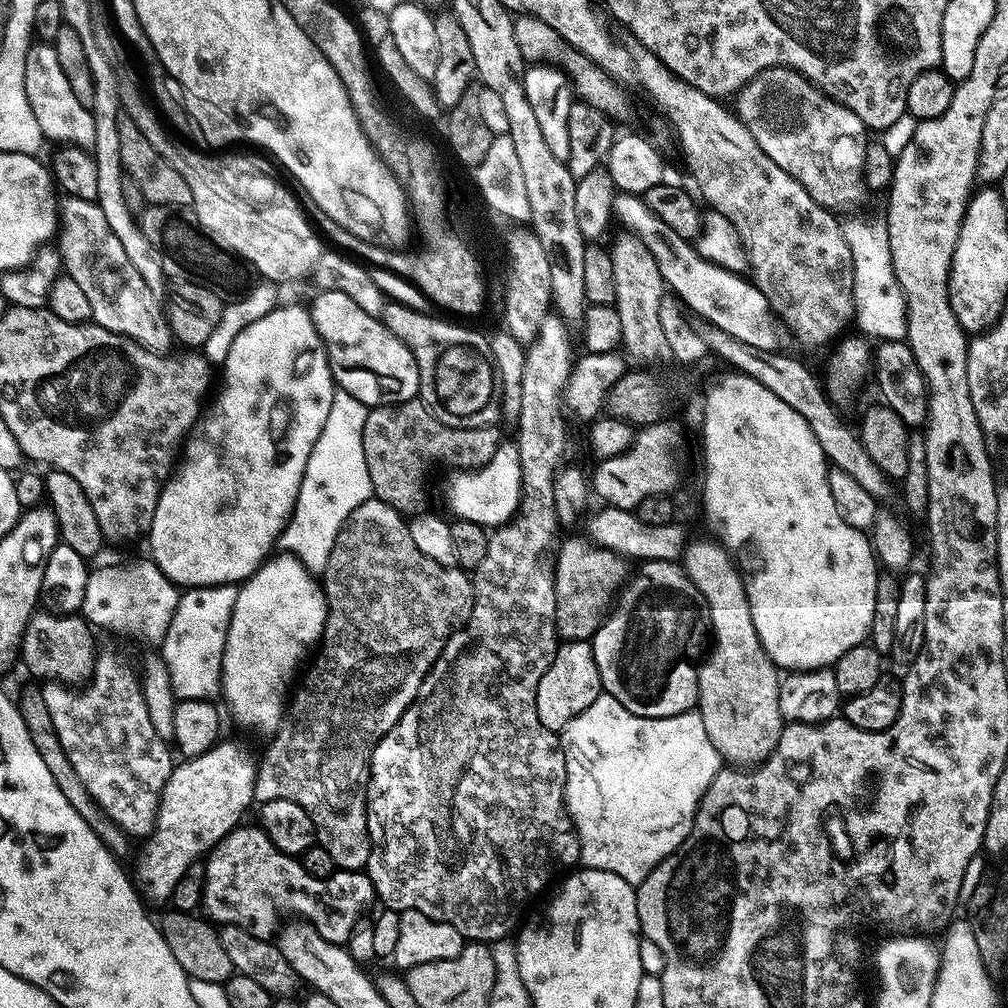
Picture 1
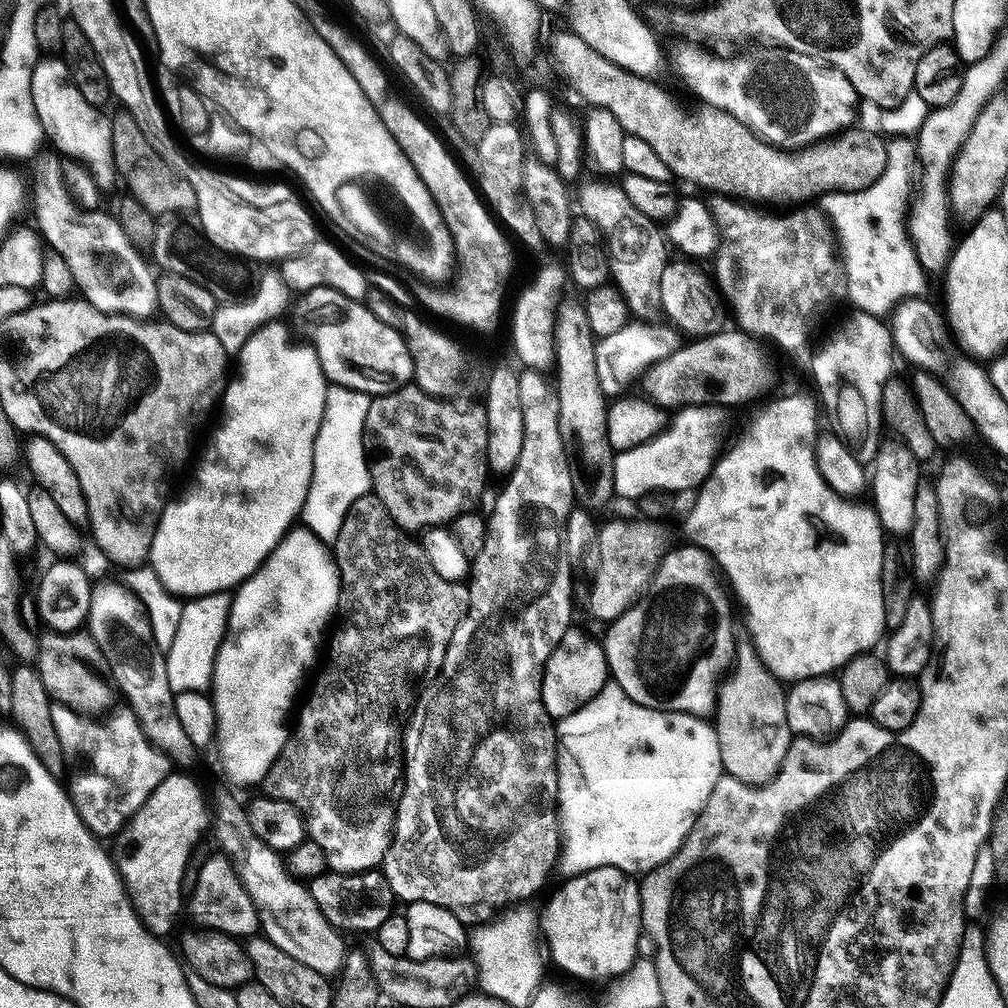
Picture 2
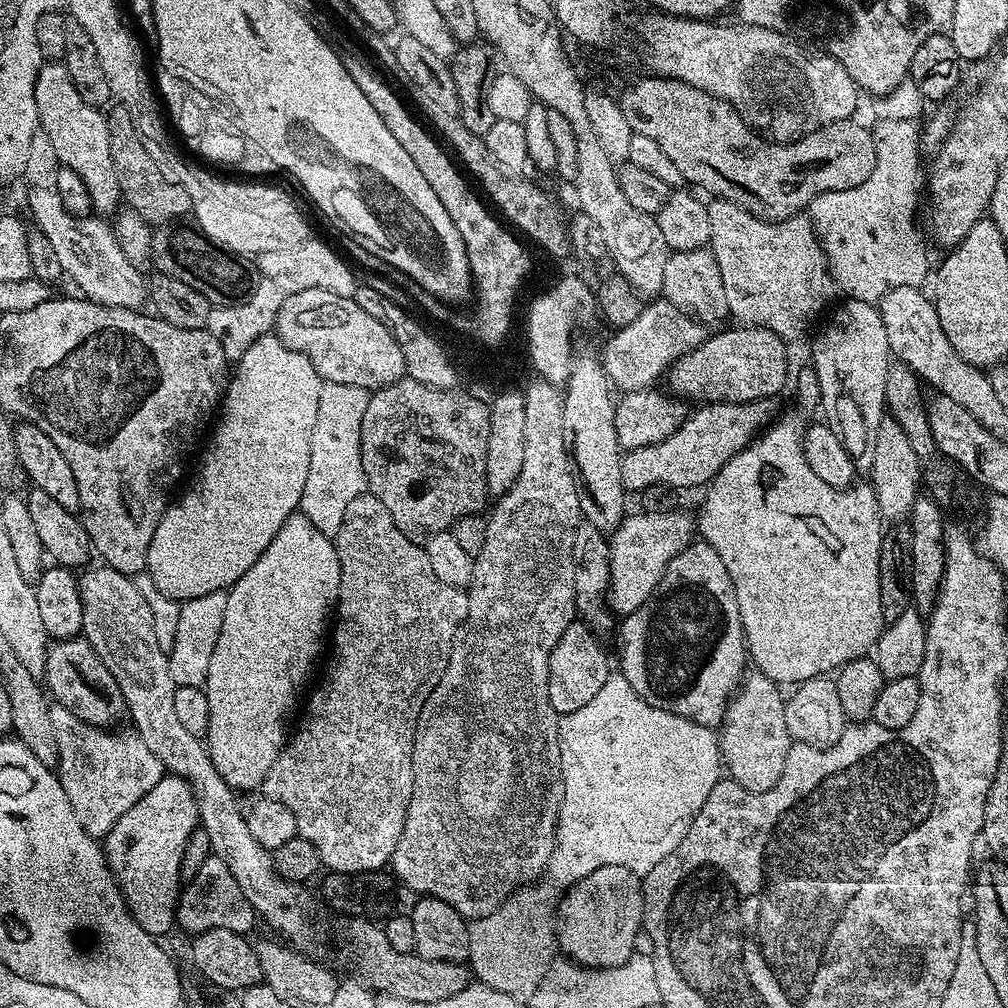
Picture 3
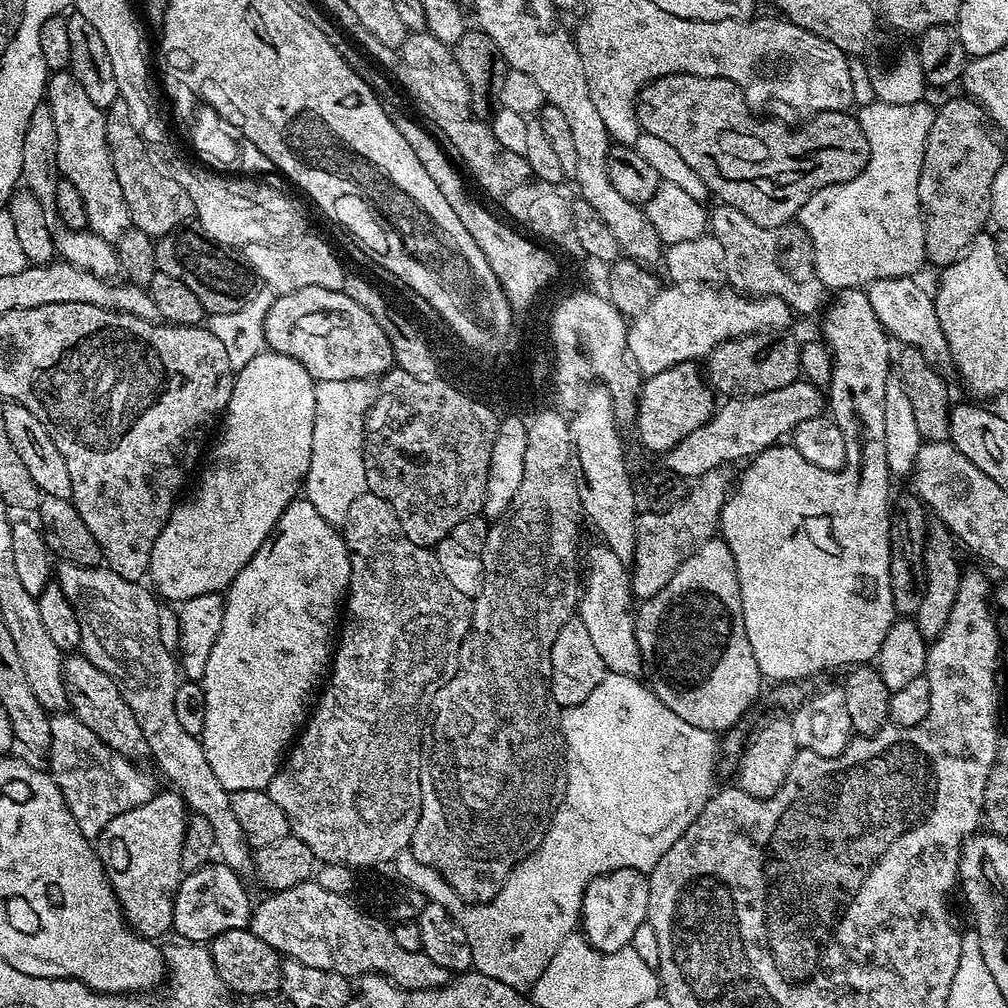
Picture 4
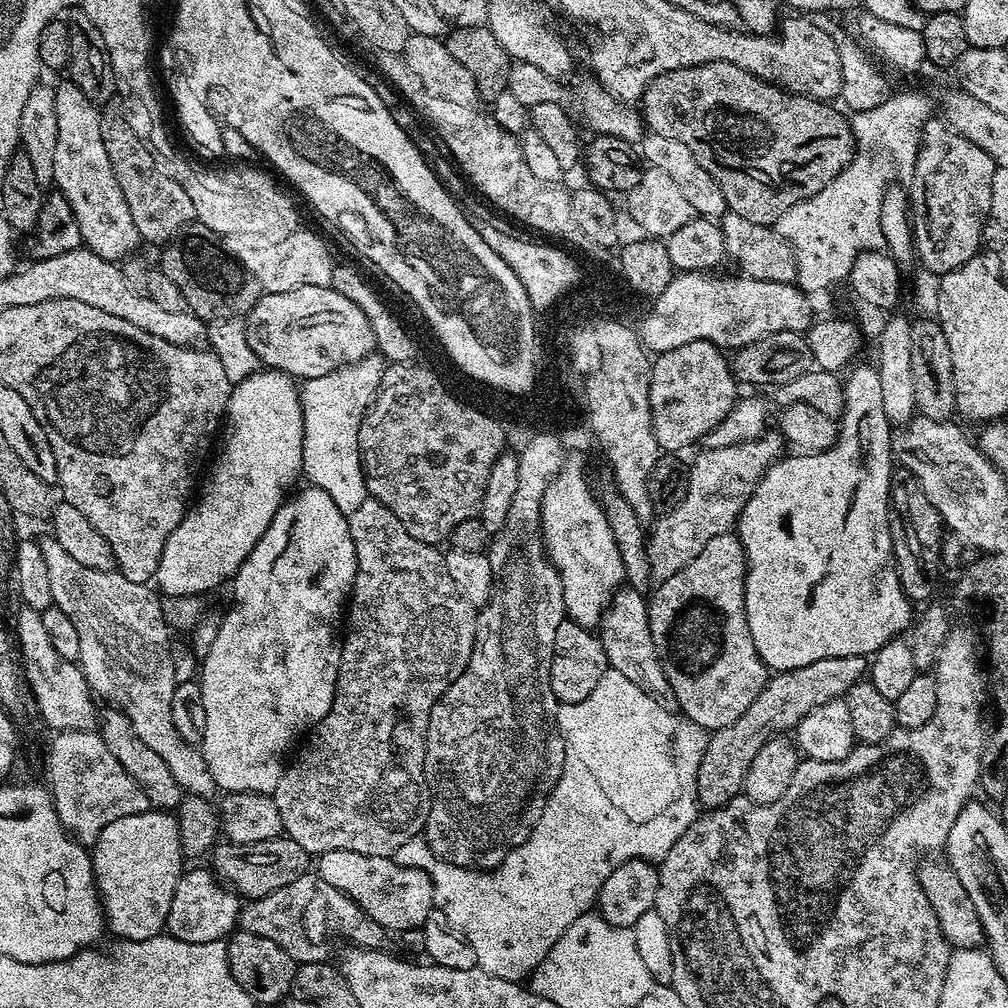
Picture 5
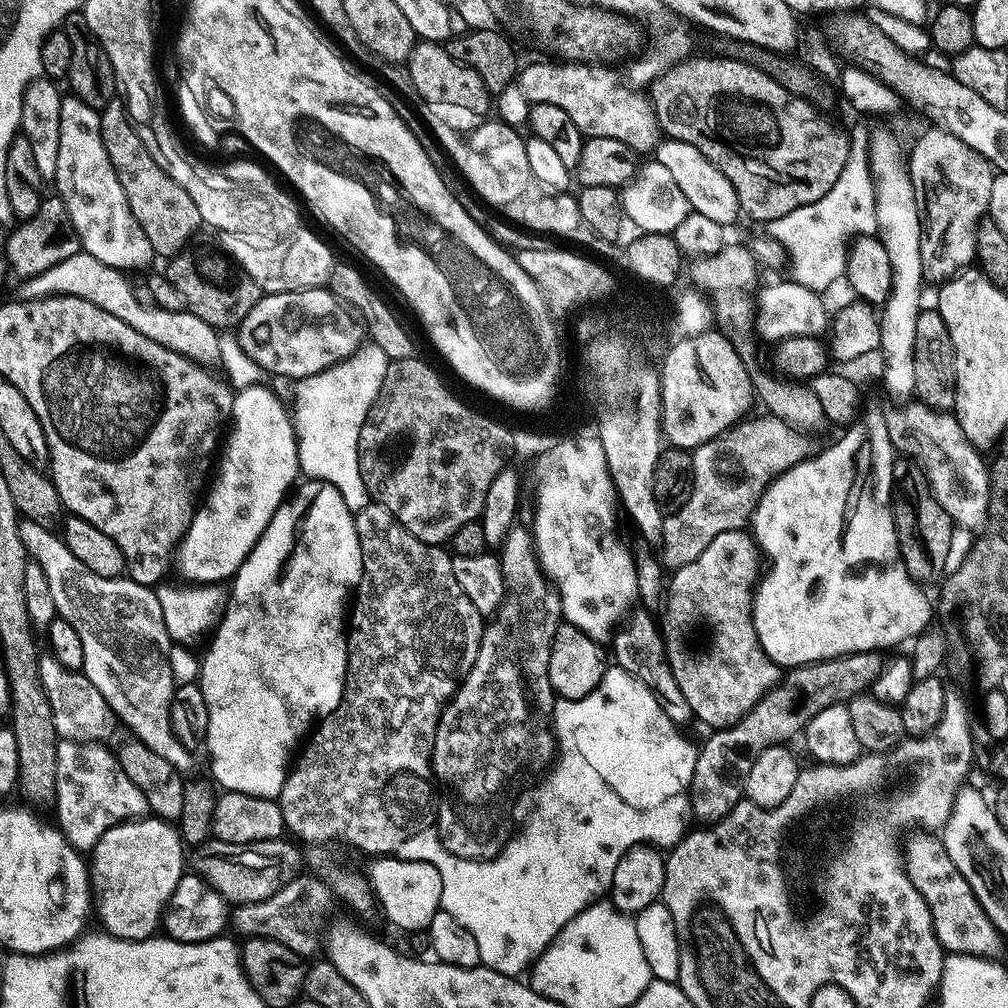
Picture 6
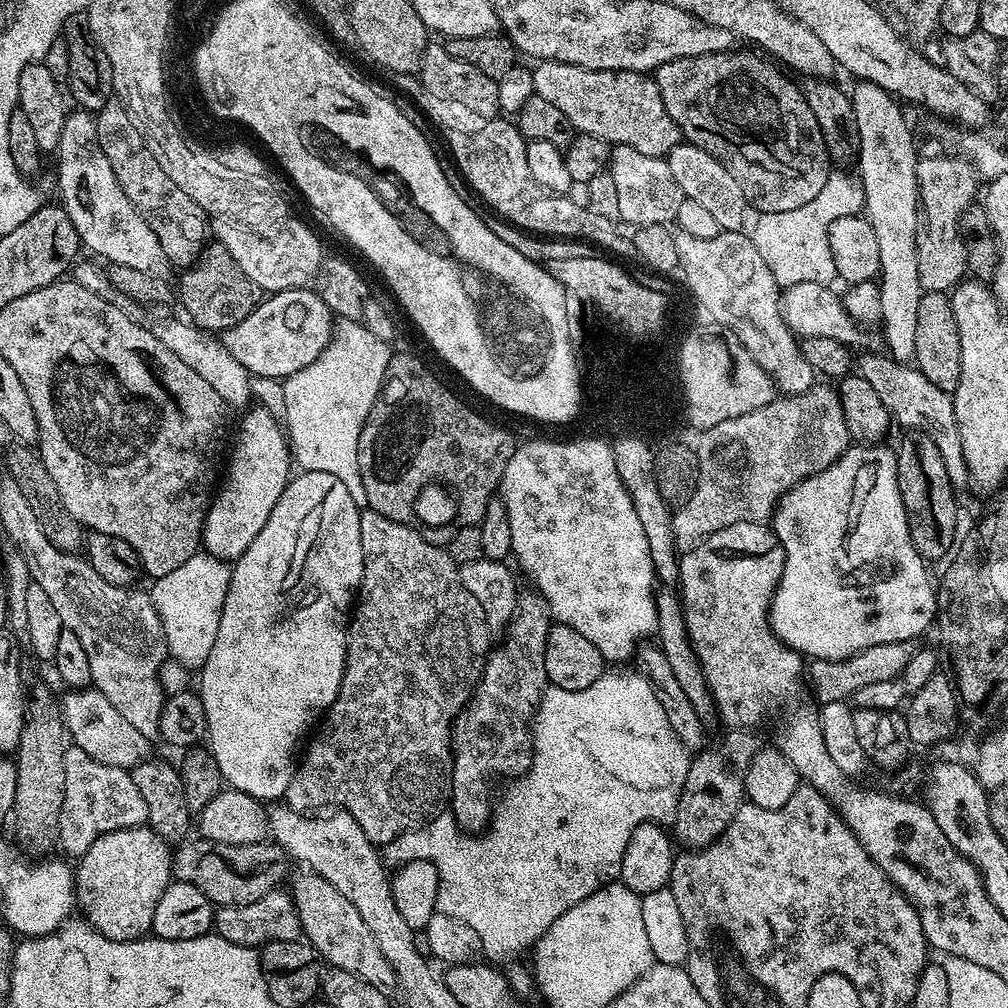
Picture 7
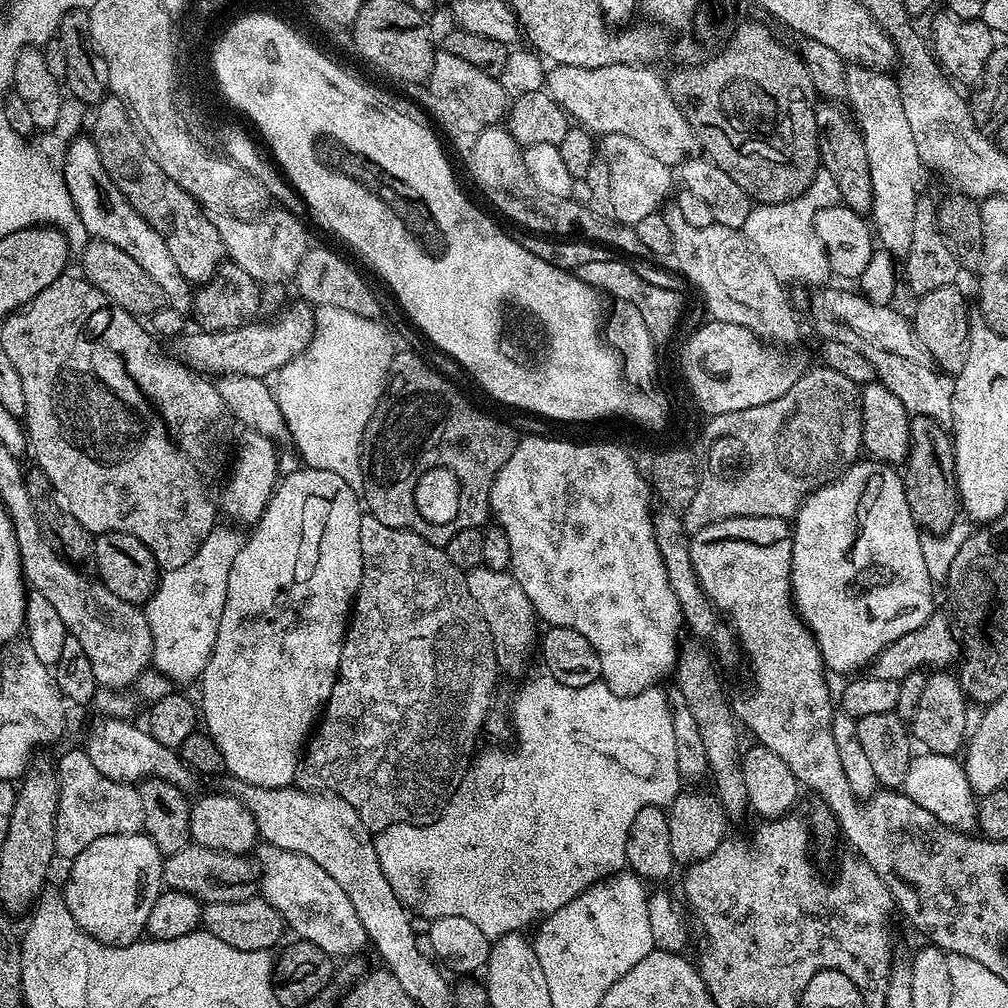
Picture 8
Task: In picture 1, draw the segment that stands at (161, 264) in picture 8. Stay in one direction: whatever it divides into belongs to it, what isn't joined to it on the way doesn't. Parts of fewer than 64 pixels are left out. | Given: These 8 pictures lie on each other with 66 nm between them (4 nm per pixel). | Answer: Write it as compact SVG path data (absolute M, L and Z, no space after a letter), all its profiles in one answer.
M36 42L24 53L24 97L30 102L30 110L34 110L34 118L38 118L38 126L42 130L44 140L57 140L60 146L87 148L94 146L94 118L92 109L82 106L70 90L70 81L62 74L62 65L58 62L55 47L48 42Z

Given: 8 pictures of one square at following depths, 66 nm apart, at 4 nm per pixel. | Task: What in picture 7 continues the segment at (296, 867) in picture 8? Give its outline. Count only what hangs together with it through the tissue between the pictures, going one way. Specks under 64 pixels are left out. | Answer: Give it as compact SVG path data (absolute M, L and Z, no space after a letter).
M315 874L303 875L290 887L290 895L300 916L303 939L319 952L325 965L346 970L351 976L385 990L393 987L395 977L390 962L386 962L386 954L378 950L378 942L374 934L370 934L366 922L362 922L362 914L358 914L354 902L334 890L326 878Z

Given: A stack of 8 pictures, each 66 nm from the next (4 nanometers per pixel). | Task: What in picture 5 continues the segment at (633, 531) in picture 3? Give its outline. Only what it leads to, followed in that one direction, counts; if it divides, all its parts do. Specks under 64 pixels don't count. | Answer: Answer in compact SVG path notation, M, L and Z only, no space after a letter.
M768 430L756 440L747 440L734 446L705 447L704 453L687 469L686 498L674 506L674 510L657 515L646 536L650 574L653 581L663 582L674 578L687 564L702 554L702 546L710 538L718 538L724 532L737 527L740 511L752 497L760 479L768 467L781 459L786 440L779 431Z

